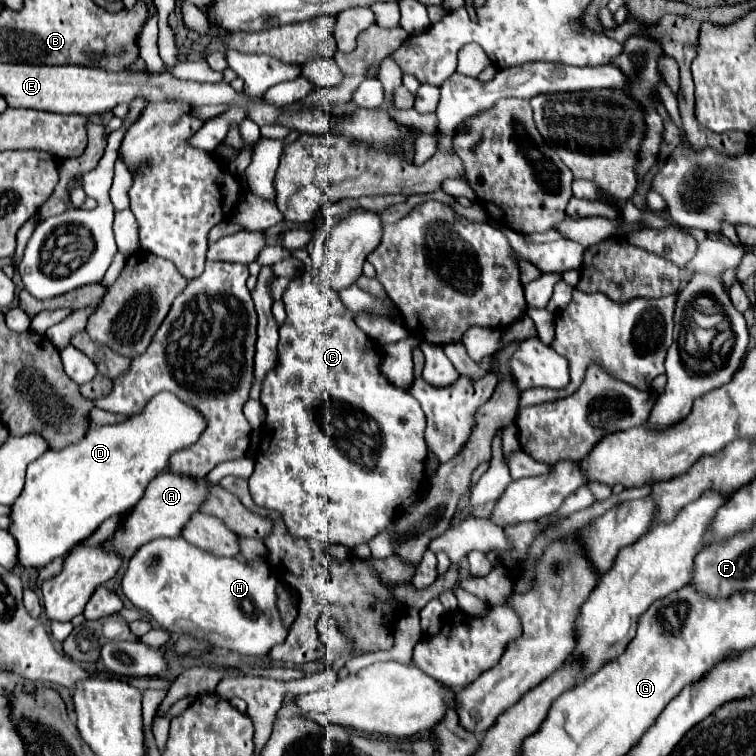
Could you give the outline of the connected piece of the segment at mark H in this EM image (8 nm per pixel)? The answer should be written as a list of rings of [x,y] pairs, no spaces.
[[[182,536],[156,538],[144,544],[130,558],[128,568],[122,576],[124,596],[138,610],[144,610],[158,628],[174,634],[190,632],[194,638],[206,640],[216,648],[240,652],[246,656],[266,656],[276,644],[282,644],[286,640],[288,628],[276,606],[276,584],[278,580],[272,576],[268,564],[260,560],[248,560],[246,564],[242,564],[236,558],[212,556],[188,544]]]

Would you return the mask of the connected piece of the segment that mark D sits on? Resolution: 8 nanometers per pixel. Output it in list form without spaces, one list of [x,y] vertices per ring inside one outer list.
[[[160,392],[148,402],[142,414],[136,414],[122,424],[92,426],[88,430],[90,434],[86,434],[82,442],[70,444],[62,450],[48,450],[34,462],[30,462],[24,490],[12,504],[12,522],[8,528],[18,542],[18,566],[42,568],[52,558],[62,556],[70,546],[86,540],[110,516],[128,512],[142,498],[146,484],[158,472],[168,468],[170,454],[194,444],[204,428],[206,420],[198,410],[186,406],[170,392]]]

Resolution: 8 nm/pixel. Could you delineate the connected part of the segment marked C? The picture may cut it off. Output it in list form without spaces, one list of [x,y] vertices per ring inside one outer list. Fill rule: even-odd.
[[[302,274],[290,282],[290,292],[284,292],[282,300],[286,304],[286,320],[280,326],[278,366],[274,366],[274,370],[270,370],[270,374],[266,374],[262,382],[260,400],[266,408],[266,427],[262,432],[264,442],[260,442],[254,474],[250,476],[250,496],[256,502],[256,506],[278,512],[286,524],[288,534],[294,534],[296,538],[314,538],[322,544],[342,544],[342,546],[354,548],[356,544],[368,542],[372,536],[384,530],[388,522],[392,522],[398,514],[402,514],[406,506],[412,506],[414,502],[418,502],[424,496],[426,486],[422,484],[424,484],[424,470],[426,470],[424,468],[426,416],[422,414],[422,408],[418,406],[416,398],[412,398],[406,390],[392,386],[388,378],[380,372],[380,354],[376,350],[378,346],[372,344],[372,340],[356,326],[354,314],[342,304],[340,296],[334,290],[330,290],[324,284],[316,284],[308,274]],[[378,440],[382,442],[382,446],[378,452],[374,452],[374,446]]]

